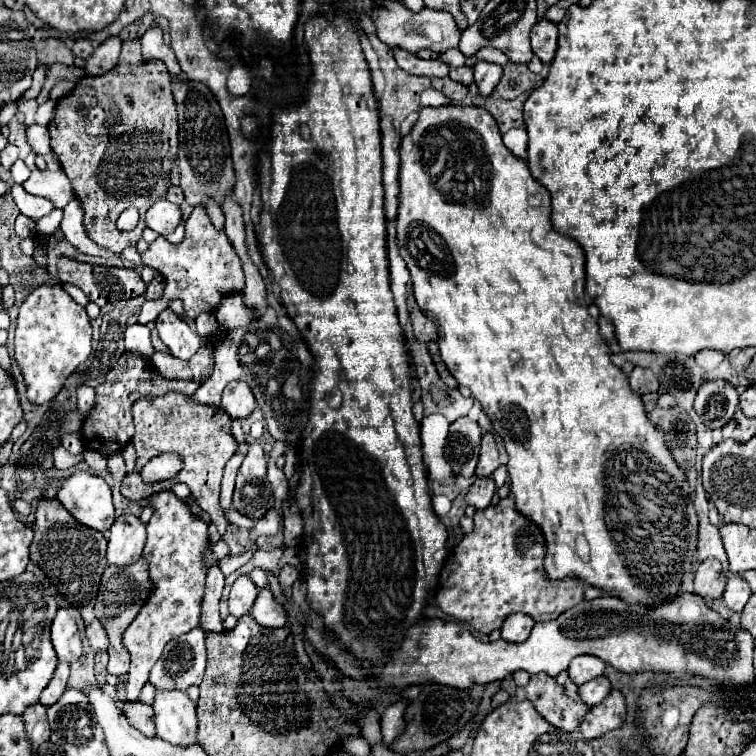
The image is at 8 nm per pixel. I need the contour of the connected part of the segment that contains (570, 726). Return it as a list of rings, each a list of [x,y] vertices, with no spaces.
[[[561,671],[557,677],[549,677],[545,673],[537,673],[535,677],[531,677],[531,681],[525,685],[525,687],[517,687],[517,693],[515,693],[515,699],[517,701],[531,701],[535,705],[535,709],[555,727],[567,731],[567,733],[575,733],[579,731],[581,727],[581,721],[583,717],[587,715],[587,711],[591,709],[589,705],[583,703],[583,699],[579,697],[577,693],[577,685],[569,679],[567,671]]]

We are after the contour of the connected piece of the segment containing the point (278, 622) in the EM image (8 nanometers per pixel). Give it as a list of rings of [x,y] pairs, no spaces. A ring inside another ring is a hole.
[[[269,587],[259,589],[259,595],[251,607],[251,615],[263,627],[285,627],[287,621],[281,603],[277,603]]]

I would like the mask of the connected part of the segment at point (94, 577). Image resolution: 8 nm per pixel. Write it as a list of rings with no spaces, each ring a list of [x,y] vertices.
[[[37,499],[35,521],[27,523],[27,527],[35,533],[31,541],[31,561],[47,575],[47,579],[55,585],[57,593],[61,593],[63,599],[81,613],[85,623],[85,637],[89,645],[95,651],[105,651],[109,639],[99,619],[93,613],[93,605],[95,605],[95,591],[99,589],[101,575],[107,567],[107,559],[105,559],[107,539],[103,537],[103,533],[93,531],[91,527],[79,523],[55,499]]]

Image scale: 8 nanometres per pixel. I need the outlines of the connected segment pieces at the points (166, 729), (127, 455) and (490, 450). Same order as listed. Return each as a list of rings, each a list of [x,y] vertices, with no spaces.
[[[157,691],[153,701],[155,733],[169,743],[195,743],[197,717],[195,703],[183,691]]]
[[[127,443],[127,447],[123,447],[121,455],[123,455],[125,465],[127,465],[127,475],[131,475],[135,471],[135,447],[133,447],[133,443]]]
[[[485,433],[481,439],[481,455],[479,455],[479,463],[477,463],[477,475],[479,477],[491,477],[491,473],[501,465],[499,461],[499,451],[495,445],[495,437],[493,433]]]

